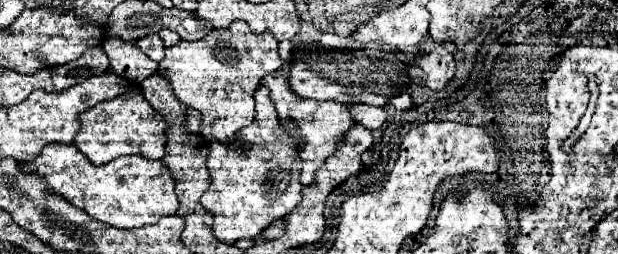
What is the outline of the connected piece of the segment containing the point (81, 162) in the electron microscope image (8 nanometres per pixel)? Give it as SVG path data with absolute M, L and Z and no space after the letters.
M48 143L38 157L20 163L20 169L24 173L40 175L46 183L48 193L64 197L74 207L86 211L92 219L118 229L134 229L158 223L160 217L174 215L178 209L174 177L162 161L130 155L96 167L72 145Z

